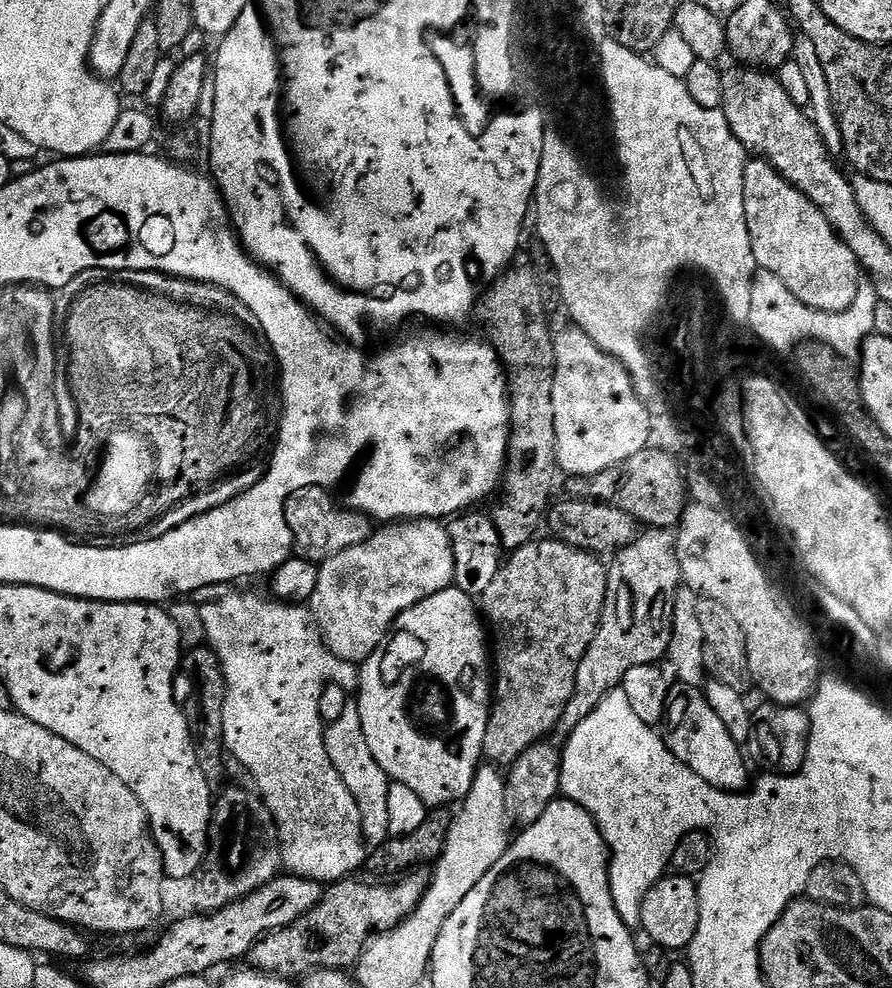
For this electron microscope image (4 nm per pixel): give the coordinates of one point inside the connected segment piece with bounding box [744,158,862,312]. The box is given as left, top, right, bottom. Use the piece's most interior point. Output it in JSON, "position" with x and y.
{"position":[790,236]}

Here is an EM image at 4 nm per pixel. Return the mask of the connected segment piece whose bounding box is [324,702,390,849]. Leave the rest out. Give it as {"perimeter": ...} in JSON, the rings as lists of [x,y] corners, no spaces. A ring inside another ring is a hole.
{"perimeter":[[[356,702],[345,703],[342,714],[333,724],[324,729],[326,754],[330,754],[330,762],[334,762],[334,770],[346,782],[346,790],[354,794],[354,802],[358,802],[358,814],[362,818],[362,834],[365,845],[369,849],[382,846],[390,838],[390,813],[388,813],[388,795],[390,781],[388,776],[374,762],[374,754],[370,754],[370,746],[366,743],[366,734],[362,734],[362,714]]]}

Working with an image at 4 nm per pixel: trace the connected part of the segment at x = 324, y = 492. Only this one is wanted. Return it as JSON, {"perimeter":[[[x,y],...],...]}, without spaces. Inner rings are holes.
{"perimeter":[[[303,488],[284,502],[286,522],[290,526],[293,545],[303,559],[323,562],[350,546],[364,544],[372,537],[374,523],[364,512],[354,512],[334,499],[327,488]]]}

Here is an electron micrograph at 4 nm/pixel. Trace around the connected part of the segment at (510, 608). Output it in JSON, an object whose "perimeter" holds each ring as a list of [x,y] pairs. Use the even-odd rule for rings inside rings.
{"perimeter":[[[555,538],[547,539],[535,539],[526,546],[515,549],[501,563],[497,576],[487,587],[482,597],[482,616],[490,629],[491,639],[494,641],[494,699],[491,701],[488,714],[486,738],[484,739],[484,756],[487,759],[492,759],[489,761],[496,766],[512,765],[524,751],[530,750],[532,746],[551,736],[554,732],[556,723],[562,718],[562,712],[566,709],[567,702],[570,701],[571,695],[574,694],[576,667],[586,654],[587,648],[594,642],[596,631],[600,626],[600,616],[603,614],[603,606],[607,598],[608,568],[605,561],[600,561],[603,559],[599,555],[584,552],[581,548],[575,548],[569,544],[563,544],[561,540]]]}

